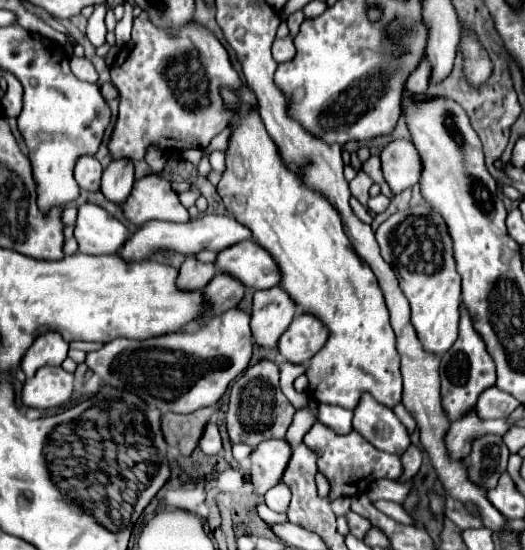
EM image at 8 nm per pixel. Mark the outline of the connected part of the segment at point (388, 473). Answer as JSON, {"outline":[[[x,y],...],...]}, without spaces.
{"outline":[[[315,423],[305,439],[305,445],[309,445],[311,449],[317,451],[319,457],[319,471],[327,475],[327,479],[331,481],[331,501],[337,497],[353,497],[359,495],[363,491],[363,487],[375,479],[397,479],[401,475],[401,461],[397,455],[389,455],[383,453],[379,449],[375,449],[369,441],[365,441],[357,431],[351,431],[349,435],[335,435],[335,431],[323,423]]]}

